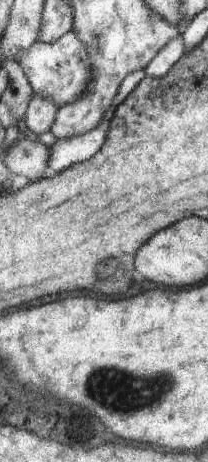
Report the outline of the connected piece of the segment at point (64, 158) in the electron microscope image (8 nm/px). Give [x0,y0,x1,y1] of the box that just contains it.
[47,118,108,174]

